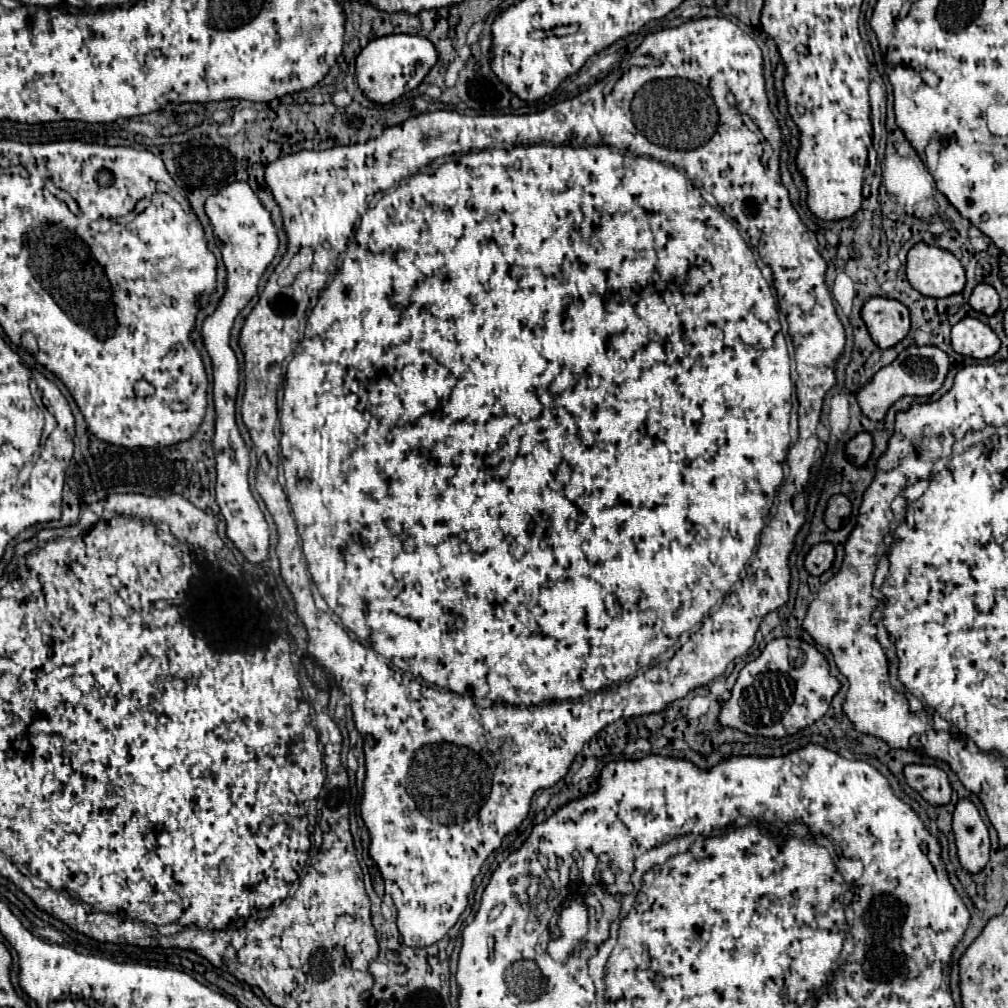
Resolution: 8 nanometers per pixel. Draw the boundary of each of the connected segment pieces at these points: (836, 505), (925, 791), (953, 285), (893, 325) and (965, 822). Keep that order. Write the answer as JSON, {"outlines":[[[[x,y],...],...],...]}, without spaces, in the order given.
{"outlines":[[[[835,494],[829,498],[827,508],[825,508],[825,524],[831,530],[839,530],[843,518],[847,518],[849,514],[851,514],[851,502],[847,500],[847,496]]],[[[909,764],[909,766],[905,766],[905,780],[931,806],[945,806],[945,804],[949,804],[951,786],[949,786],[947,774],[941,768]]],[[[915,244],[907,254],[907,280],[923,296],[943,298],[963,290],[965,270],[961,262],[943,248]]],[[[869,298],[861,308],[861,318],[879,348],[891,348],[909,332],[909,312],[899,300]]],[[[961,800],[953,812],[957,856],[969,874],[977,874],[989,862],[989,832],[971,800]]]]}

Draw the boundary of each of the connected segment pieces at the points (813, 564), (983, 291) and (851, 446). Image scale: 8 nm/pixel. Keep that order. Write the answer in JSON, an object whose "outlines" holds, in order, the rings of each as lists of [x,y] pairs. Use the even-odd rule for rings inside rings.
{"outlines":[[[[829,542],[815,544],[809,550],[809,554],[805,556],[805,570],[811,576],[821,576],[833,564],[833,556],[835,556],[833,544],[829,544]]],[[[977,284],[971,298],[969,298],[969,304],[977,312],[993,316],[999,308],[999,296],[991,284]]],[[[867,432],[857,434],[855,438],[851,438],[845,444],[845,454],[847,454],[849,462],[855,464],[855,466],[863,466],[867,462],[867,458],[869,458],[871,450],[873,450],[873,440],[871,440],[871,436]]]]}

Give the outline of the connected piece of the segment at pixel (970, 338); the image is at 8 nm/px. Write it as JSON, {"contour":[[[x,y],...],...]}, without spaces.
{"contour":[[[965,316],[951,330],[951,346],[955,352],[963,356],[983,360],[983,358],[991,358],[999,350],[1001,342],[987,324],[983,324],[977,318]]]}

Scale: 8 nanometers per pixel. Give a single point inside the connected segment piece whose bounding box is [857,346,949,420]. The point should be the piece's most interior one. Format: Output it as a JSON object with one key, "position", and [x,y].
{"position":[920,370]}

